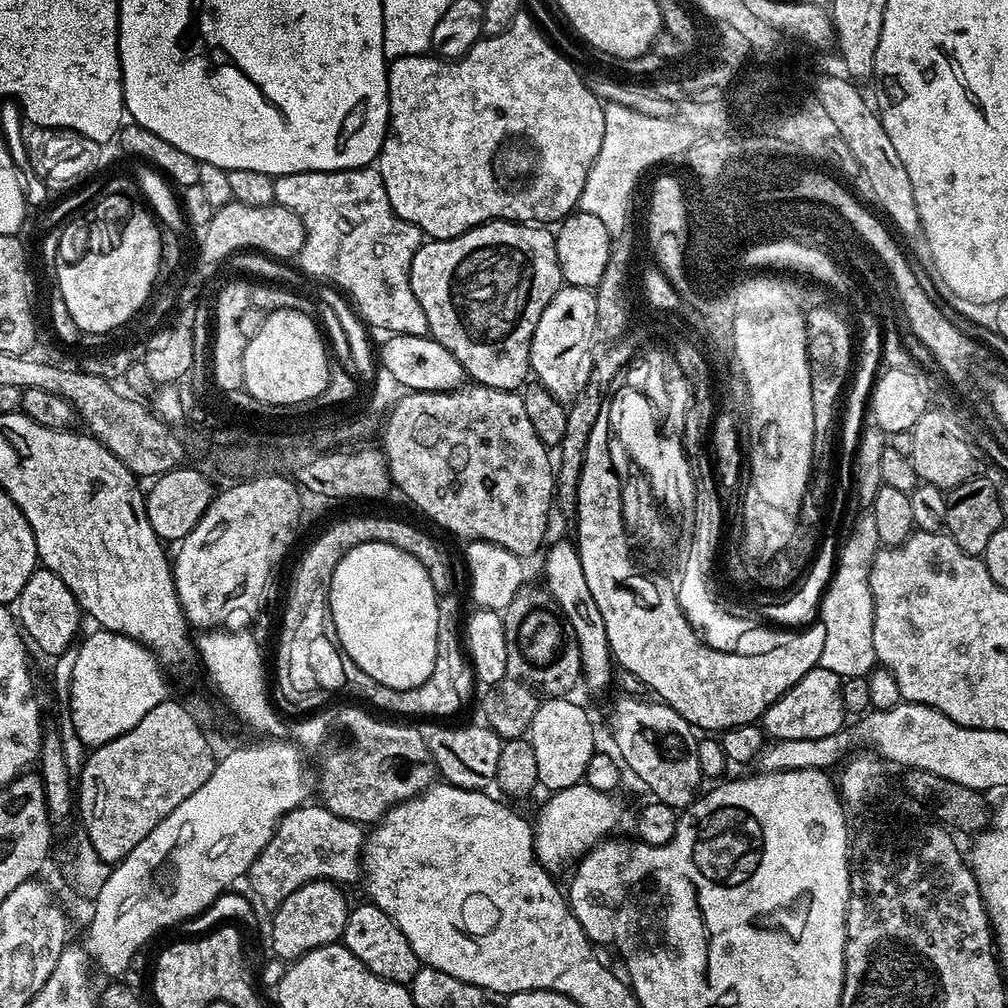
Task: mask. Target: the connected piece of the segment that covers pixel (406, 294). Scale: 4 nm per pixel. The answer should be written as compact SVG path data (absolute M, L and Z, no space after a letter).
M375 167L277 176L274 179L274 194L276 203L294 210L298 218L302 218L304 245L298 263L306 275L324 280L320 282L343 292L369 329L381 328L384 334L429 335L426 310L422 310L410 286L412 259L422 243L422 233L418 225L406 222L394 210L394 206L390 206L386 186Z

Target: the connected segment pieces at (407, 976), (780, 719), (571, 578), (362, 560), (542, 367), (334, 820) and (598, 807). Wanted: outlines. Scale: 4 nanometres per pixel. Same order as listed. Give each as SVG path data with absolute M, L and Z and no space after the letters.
M363 902L351 909L346 918L342 943L344 947L366 966L378 978L389 980L395 984L411 985L412 979L420 971L422 965L418 957L414 954L414 946L406 942L406 934L398 930L396 923L381 910L377 904Z
M822 667L810 670L810 674L806 674L806 678L801 678L794 686L790 686L790 690L786 690L786 694L782 694L782 698L778 698L778 702L774 702L774 706L770 706L764 711L762 727L765 733L773 741L826 738L826 734L834 734L839 728L845 727L846 724L846 720L844 720L844 718L846 719L846 711L841 685L842 678L838 674L834 674L834 670L826 670Z
M557 539L544 558L544 580L546 586L562 610L567 622L572 626L573 641L579 646L580 669L583 683L600 692L607 686L614 676L614 664L609 650L609 639L606 635L606 624L602 612L598 609L594 596L590 593L590 586L586 583L582 573L582 564L576 546L567 539Z
M366 542L365 544L354 546L354 550L347 552L342 558L342 562L338 562L338 566L334 570L334 578L330 582L330 590L328 591L328 604L332 608L334 626L340 639L341 648L374 682L394 690L410 690L411 688L420 688L428 681L436 665L439 599L434 590L434 582L430 582L430 574L426 574L422 562L418 562L418 558L414 558L410 554L406 554L402 550L382 542Z
M564 284L550 298L530 346L530 372L537 376L539 387L561 402L571 402L587 385L591 372L591 348L596 340L598 305L593 289Z
M312 803L283 816L270 842L249 868L250 888L268 910L276 909L294 890L315 880L330 880L344 886L347 880L361 875L365 829L353 820L338 818L338 814L319 803Z
M583 782L551 793L547 798L549 800L534 819L532 848L536 852L536 861L547 872L556 874L563 864L579 861L611 833L608 831L620 820L620 804L613 793L594 790L594 786Z

